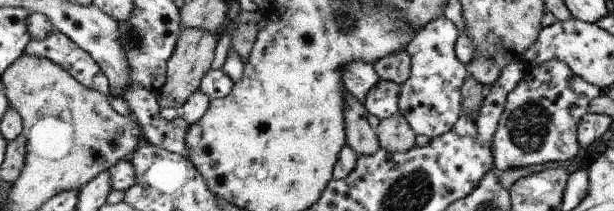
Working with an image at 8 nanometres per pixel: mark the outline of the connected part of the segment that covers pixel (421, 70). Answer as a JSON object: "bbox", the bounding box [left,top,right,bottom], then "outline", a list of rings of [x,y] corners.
{"bbox":[398,16,468,139],"outline":[[[444,16],[416,32],[405,48],[411,56],[411,73],[410,78],[401,84],[398,111],[406,117],[416,134],[425,134],[430,139],[450,131],[462,114],[461,88],[468,74],[465,64],[456,56],[458,37],[456,25]]]}

